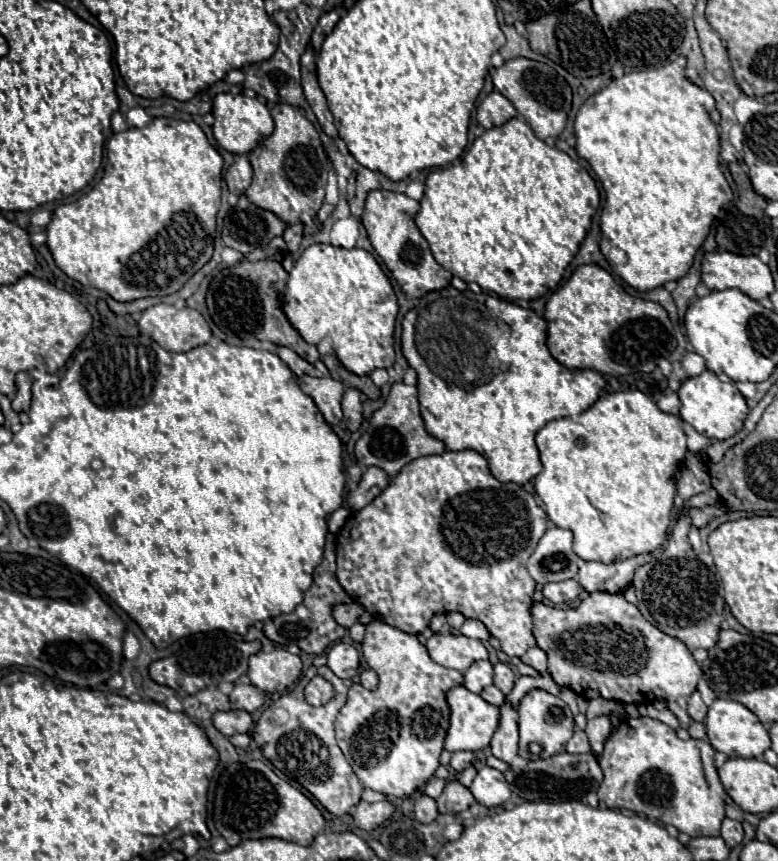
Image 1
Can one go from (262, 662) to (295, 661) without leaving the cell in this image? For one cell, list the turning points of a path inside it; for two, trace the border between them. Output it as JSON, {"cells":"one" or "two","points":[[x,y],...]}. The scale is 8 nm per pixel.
{"cells":"one","points":[[271,674]]}

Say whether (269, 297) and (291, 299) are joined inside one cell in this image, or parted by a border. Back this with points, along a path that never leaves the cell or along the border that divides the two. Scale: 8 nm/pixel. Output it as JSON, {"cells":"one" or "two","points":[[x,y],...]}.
{"cells":"two","points":[[288,273],[285,289],[280,295],[283,312],[291,326],[299,332],[305,339],[305,342],[316,345]]}

